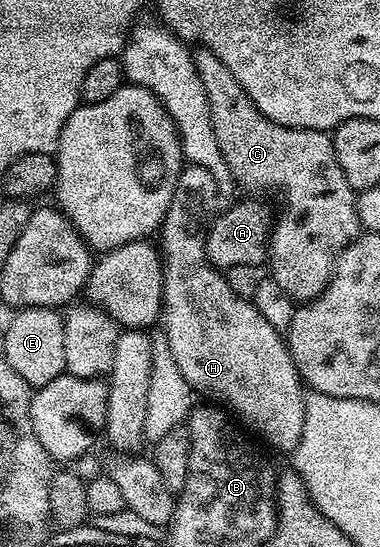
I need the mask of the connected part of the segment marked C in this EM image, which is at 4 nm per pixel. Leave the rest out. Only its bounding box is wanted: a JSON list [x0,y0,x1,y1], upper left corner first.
[193,49,362,304]

